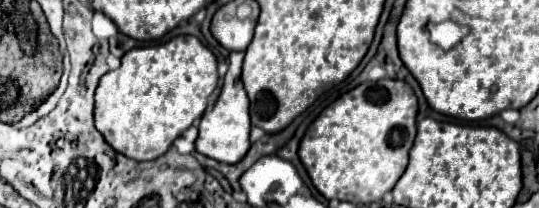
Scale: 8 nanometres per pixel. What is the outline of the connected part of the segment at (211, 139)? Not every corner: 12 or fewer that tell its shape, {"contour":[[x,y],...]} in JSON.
{"contour":[[230,53],[216,105],[198,125],[196,151],[238,163],[250,149],[244,53]]}

